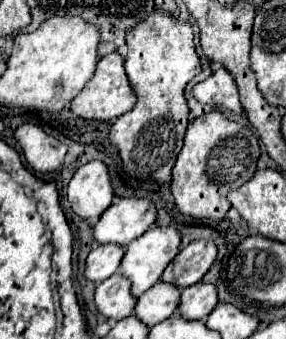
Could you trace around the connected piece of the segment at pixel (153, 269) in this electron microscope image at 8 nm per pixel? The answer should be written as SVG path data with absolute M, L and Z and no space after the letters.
M151 226L147 234L135 238L121 260L119 272L133 282L131 292L141 296L159 282L167 264L177 256L181 246L179 230L167 226Z

